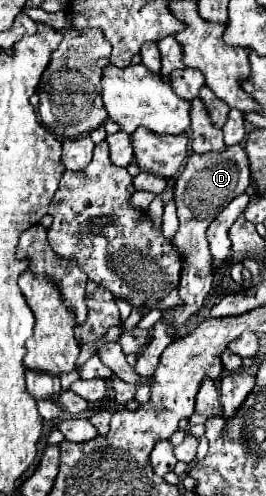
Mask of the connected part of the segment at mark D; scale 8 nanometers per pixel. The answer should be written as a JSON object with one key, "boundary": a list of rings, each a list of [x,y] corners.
{"boundary":[[[241,145],[227,147],[223,153],[193,153],[187,159],[185,169],[181,171],[179,181],[175,183],[175,203],[177,203],[177,217],[179,217],[179,229],[177,235],[173,235],[171,243],[179,249],[183,255],[183,273],[181,273],[181,285],[179,285],[179,297],[185,301],[183,307],[177,307],[173,311],[165,313],[167,321],[173,321],[177,329],[183,327],[183,323],[201,309],[207,293],[213,287],[213,269],[211,269],[211,251],[207,243],[207,227],[211,221],[239,195],[245,193],[249,185],[249,159]]]}

